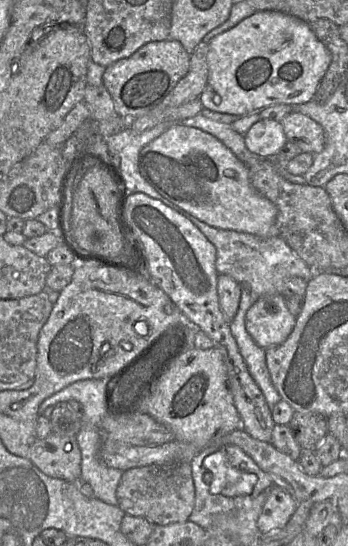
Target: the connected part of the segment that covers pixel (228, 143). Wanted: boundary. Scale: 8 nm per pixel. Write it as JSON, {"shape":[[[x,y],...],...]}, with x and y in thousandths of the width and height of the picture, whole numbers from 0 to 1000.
{"shape":[[[578,207],[520,222],[517,227],[572,236],[618,251],[707,304],[724,304],[756,295],[756,289],[727,282],[707,271],[698,247],[672,240],[664,227],[609,220]]]}

